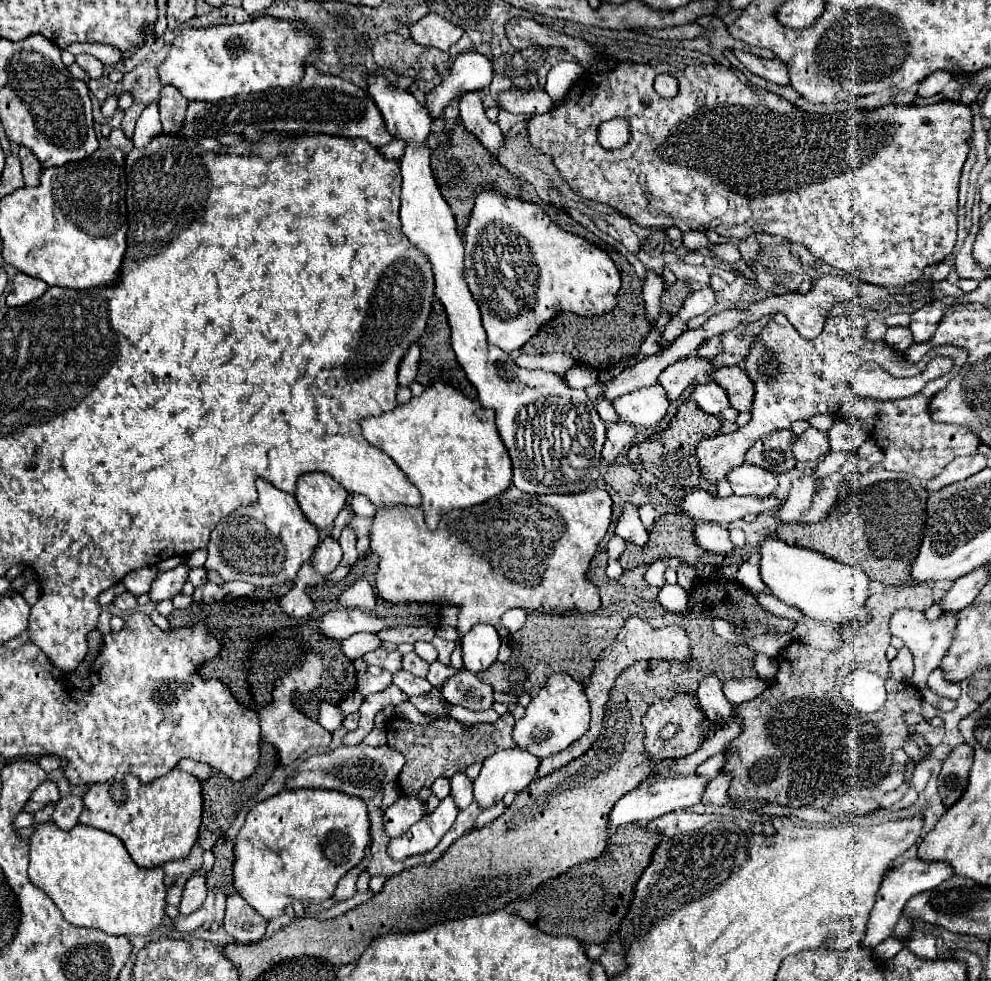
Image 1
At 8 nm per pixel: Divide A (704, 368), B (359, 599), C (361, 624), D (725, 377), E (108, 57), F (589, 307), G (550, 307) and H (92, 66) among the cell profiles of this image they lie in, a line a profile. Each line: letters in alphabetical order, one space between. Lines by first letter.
A
B
C
D
E
F G
H

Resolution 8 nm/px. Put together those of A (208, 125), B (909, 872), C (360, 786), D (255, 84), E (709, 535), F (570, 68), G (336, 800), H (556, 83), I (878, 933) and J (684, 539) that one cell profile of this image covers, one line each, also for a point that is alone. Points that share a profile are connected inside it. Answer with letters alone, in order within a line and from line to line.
A
B I
C
D
E
F H
G
J

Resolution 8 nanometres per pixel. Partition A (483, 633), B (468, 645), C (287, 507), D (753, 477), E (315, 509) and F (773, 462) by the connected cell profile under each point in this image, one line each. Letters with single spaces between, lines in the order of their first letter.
A B
C
D
E
F

